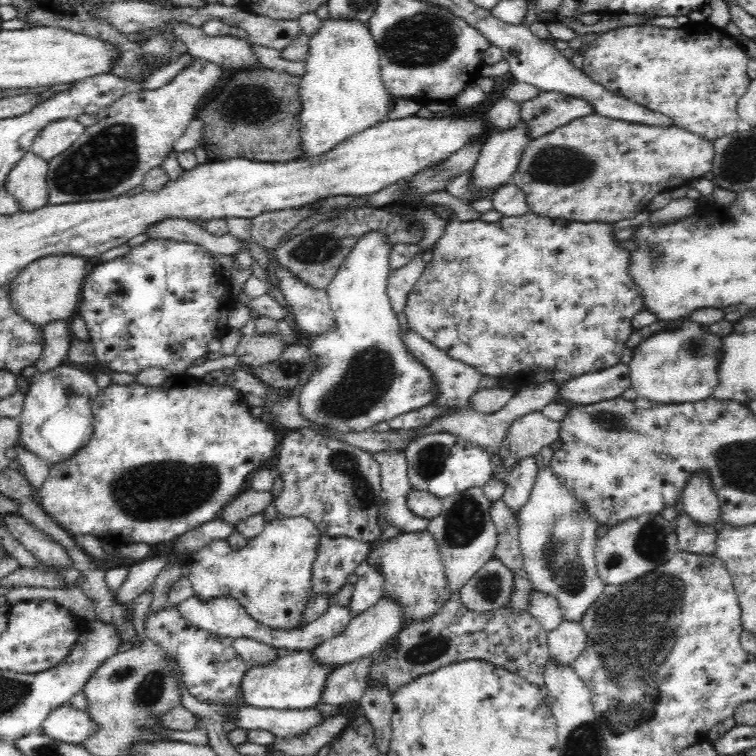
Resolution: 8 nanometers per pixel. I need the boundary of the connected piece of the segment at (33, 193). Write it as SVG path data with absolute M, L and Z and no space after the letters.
M26 154L8 174L4 188L20 204L18 214L42 210L50 205L47 184L48 161Z

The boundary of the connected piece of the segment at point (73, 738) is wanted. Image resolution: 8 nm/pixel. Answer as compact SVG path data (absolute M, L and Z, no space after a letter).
M68 703L50 712L42 727L42 733L50 738L65 743L82 744L99 729L99 723L92 720L87 711L76 709Z

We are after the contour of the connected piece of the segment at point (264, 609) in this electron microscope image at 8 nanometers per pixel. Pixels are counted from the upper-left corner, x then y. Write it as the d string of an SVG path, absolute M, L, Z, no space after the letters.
M309 518L274 519L267 522L257 537L249 538L240 550L234 550L226 539L197 550L186 562L185 576L196 598L230 597L268 630L300 630L306 626L303 614L312 598L313 564L321 536L321 531Z

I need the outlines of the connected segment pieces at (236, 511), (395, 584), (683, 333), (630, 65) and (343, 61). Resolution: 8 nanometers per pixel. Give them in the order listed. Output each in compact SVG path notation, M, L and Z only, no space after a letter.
M252 489L243 490L221 510L218 518L234 527L236 523L250 518L250 515L263 512L271 503L272 495L269 492L256 492Z
M428 529L420 532L400 532L392 538L378 538L371 544L366 562L368 566L376 567L378 573L382 573L382 597L398 603L404 625L428 622L454 596L453 590L448 586L437 540Z
M684 320L678 328L654 333L637 344L629 362L629 375L638 396L667 405L710 398L718 384L716 366L722 356L722 340L718 335L706 333L701 326Z
M689 22L677 28L662 28L644 23L598 34L598 38L583 54L580 70L612 94L627 98L655 113L662 113L671 118L677 127L714 142L743 127L737 113L737 104L740 97L747 93L752 80L746 73L748 62L750 57L740 41L730 36L725 29L718 29L707 22Z
M344 19L323 20L323 26L310 39L306 57L306 71L300 81L301 113L299 116L301 150L300 160L310 160L328 154L348 138L385 120L392 110L394 98L386 90L381 77L379 52L370 34L369 27L360 21Z

